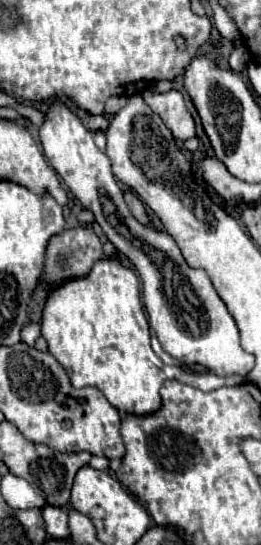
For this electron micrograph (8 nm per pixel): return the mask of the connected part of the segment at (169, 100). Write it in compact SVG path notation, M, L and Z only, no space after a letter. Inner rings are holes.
M170 89L168 93L160 93L160 95L152 95L150 91L144 91L144 99L152 107L152 111L160 115L164 125L172 131L174 139L186 141L196 137L194 117L188 111L184 95L180 91Z

